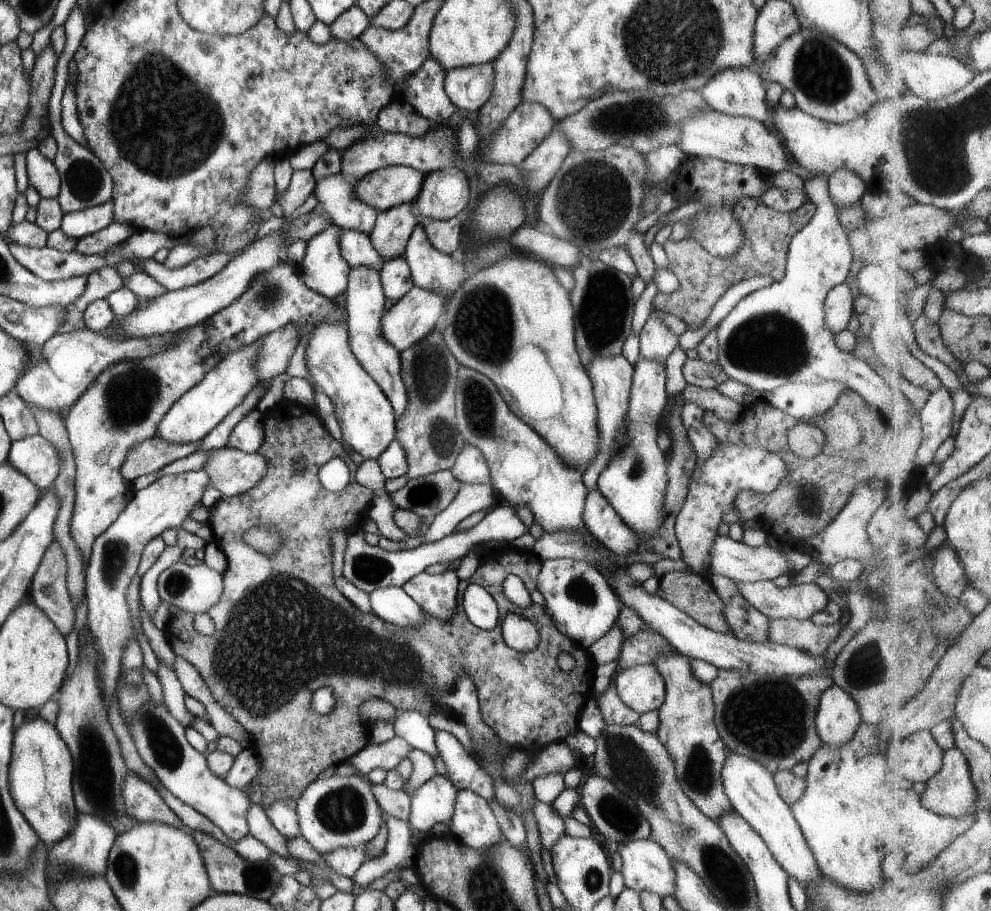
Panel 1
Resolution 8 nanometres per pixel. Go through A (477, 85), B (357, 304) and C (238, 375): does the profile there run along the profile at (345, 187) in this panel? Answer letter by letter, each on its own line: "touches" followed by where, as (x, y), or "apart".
A: apart
B: apart
C: apart

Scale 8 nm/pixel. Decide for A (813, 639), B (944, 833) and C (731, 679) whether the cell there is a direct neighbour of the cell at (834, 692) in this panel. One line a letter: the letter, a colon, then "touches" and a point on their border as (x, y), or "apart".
A: apart
B: touches (844, 741)
C: touches (814, 714)

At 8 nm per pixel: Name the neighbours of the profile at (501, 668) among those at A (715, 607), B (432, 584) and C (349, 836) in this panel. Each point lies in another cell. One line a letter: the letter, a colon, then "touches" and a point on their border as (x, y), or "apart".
A: apart
B: touches (453, 611)
C: touches (304, 787)

